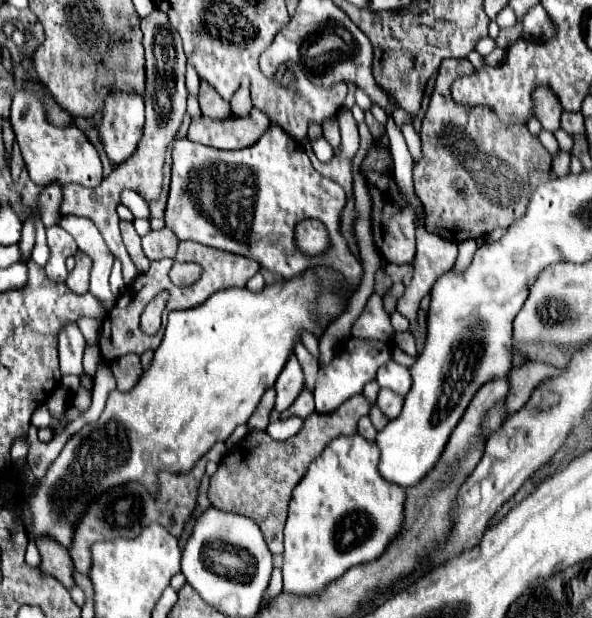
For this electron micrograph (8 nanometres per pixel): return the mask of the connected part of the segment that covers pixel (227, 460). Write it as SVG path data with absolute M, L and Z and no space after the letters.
M356 395L348 399L338 411L332 415L316 415L310 413L304 419L302 429L286 439L276 441L266 431L250 431L240 443L236 443L228 453L222 457L218 471L210 477L208 487L208 499L212 507L226 511L226 513L238 513L244 517L250 517L258 523L260 531L264 533L264 539L274 553L276 559L280 559L284 547L282 547L282 531L286 523L288 503L292 497L292 489L296 487L298 479L304 477L304 471L320 455L320 451L328 445L328 441L340 437L340 435L352 435L356 433L356 423L360 417L368 415L370 403L364 395Z

